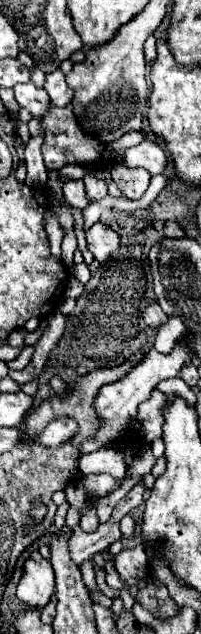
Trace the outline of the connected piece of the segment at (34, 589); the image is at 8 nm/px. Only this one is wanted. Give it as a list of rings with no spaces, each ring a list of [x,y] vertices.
[[[33,552],[23,564],[23,576],[17,586],[17,598],[29,606],[43,608],[55,592],[55,576],[49,560]]]

